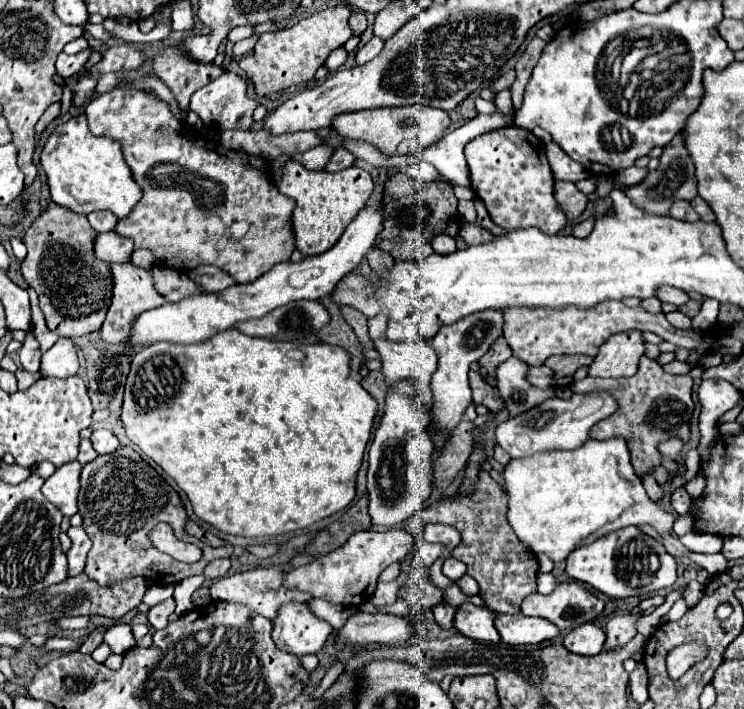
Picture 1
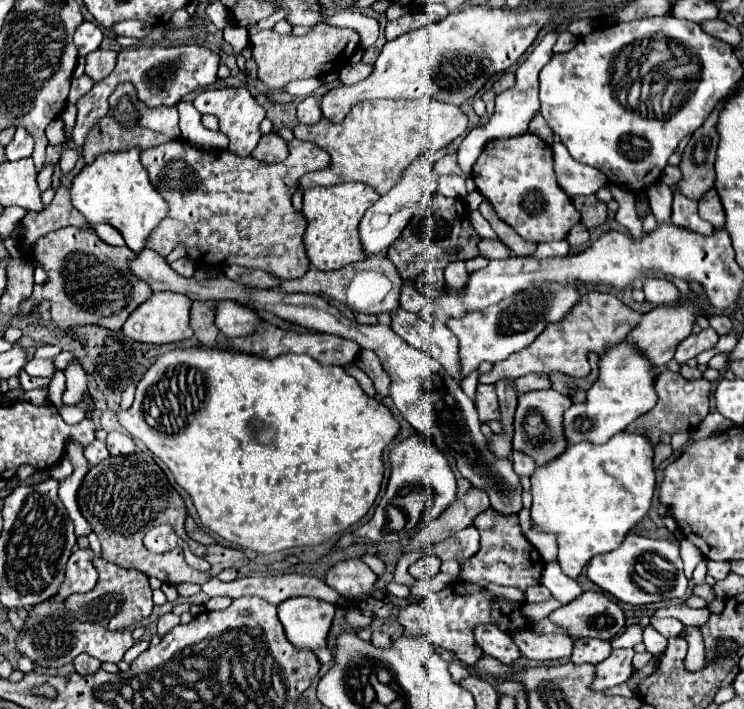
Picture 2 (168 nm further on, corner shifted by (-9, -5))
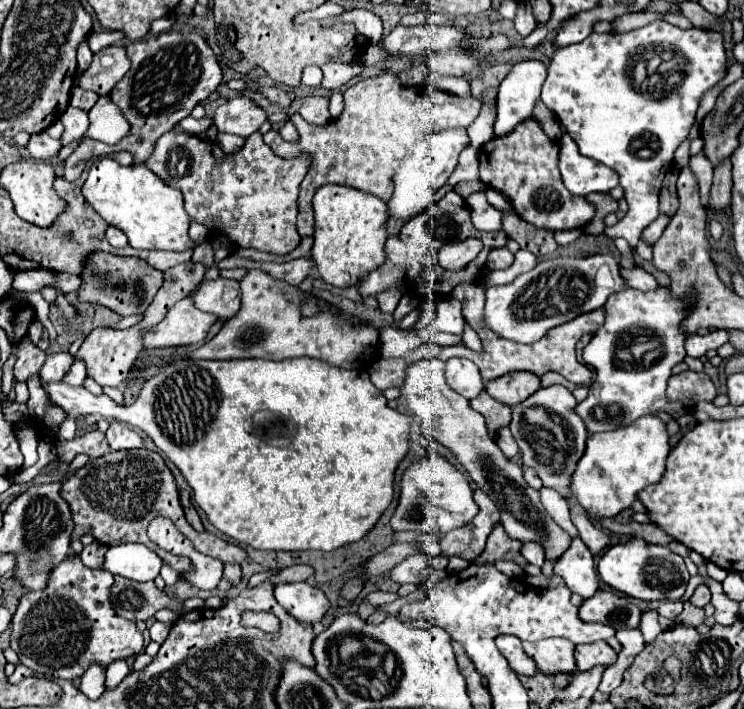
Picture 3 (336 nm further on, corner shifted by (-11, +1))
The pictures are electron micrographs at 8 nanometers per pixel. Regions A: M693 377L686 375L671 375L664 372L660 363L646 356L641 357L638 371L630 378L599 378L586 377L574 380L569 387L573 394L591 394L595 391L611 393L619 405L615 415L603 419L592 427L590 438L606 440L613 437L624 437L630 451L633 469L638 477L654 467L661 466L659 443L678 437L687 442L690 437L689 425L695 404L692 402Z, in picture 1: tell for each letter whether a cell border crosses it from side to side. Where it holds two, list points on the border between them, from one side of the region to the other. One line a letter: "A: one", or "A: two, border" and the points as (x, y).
A: one

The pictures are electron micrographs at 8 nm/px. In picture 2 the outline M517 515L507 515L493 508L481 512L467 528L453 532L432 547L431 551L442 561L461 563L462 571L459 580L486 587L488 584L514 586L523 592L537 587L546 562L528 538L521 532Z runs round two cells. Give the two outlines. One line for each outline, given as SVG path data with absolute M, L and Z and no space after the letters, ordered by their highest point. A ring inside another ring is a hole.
M493 508L481 512L473 519L473 526L480 535L480 548L471 558L461 563L462 571L459 580L486 587L488 584L514 586L523 592L537 587L541 583L541 575L546 562L528 538L521 532L517 515L507 515Z
M471 523L467 528L450 534L445 540L432 547L431 551L442 561L462 563L477 553L479 548L480 535L477 528Z

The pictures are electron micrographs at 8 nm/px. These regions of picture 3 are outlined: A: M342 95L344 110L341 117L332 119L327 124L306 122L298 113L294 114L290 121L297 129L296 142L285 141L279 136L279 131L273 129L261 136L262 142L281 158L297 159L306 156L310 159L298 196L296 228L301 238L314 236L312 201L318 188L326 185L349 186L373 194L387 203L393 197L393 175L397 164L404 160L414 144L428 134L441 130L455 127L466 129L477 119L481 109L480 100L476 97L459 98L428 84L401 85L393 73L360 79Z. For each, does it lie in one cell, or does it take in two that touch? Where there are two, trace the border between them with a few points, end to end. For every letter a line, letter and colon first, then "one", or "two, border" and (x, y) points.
A: one

